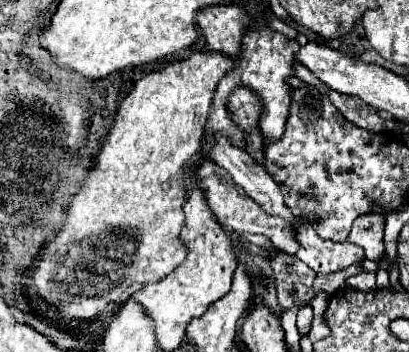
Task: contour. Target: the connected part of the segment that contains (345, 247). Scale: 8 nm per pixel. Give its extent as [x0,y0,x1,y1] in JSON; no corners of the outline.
[295,224,365,274]

